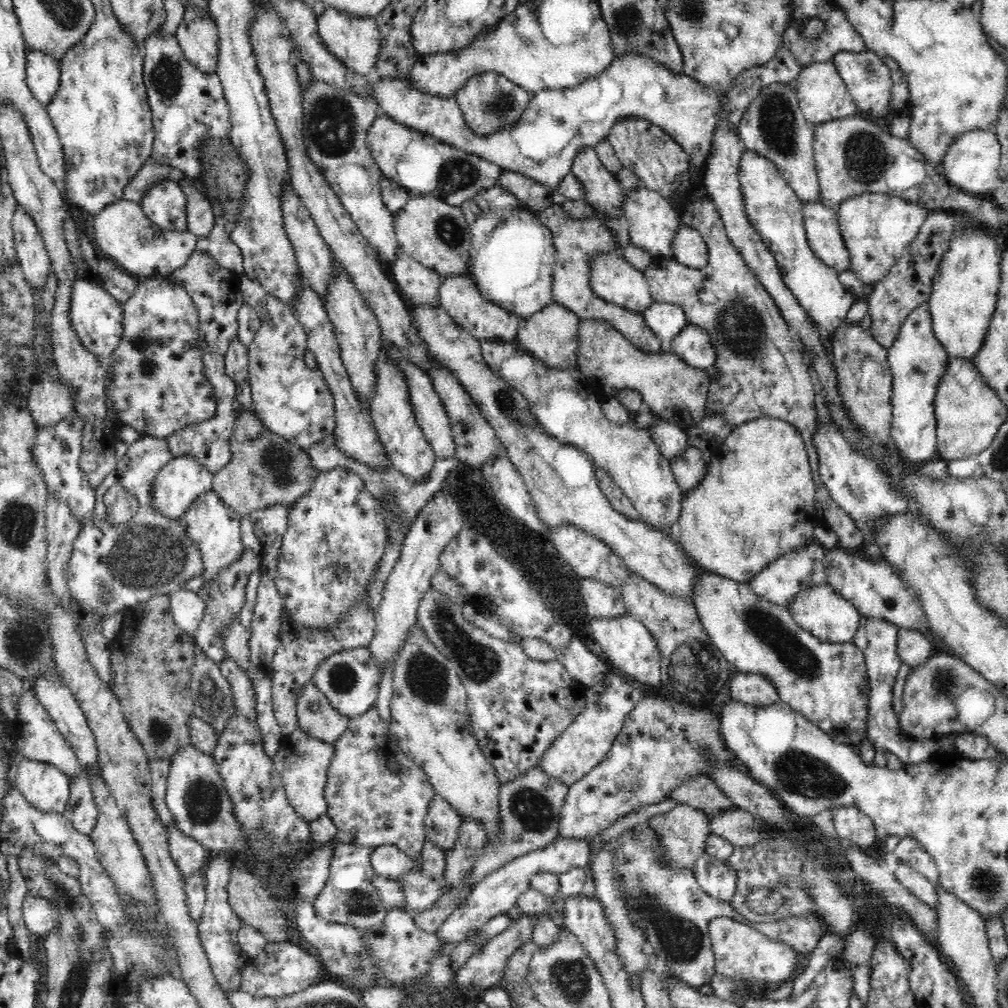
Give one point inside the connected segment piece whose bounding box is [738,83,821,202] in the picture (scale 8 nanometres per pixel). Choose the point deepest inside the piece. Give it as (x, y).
(774, 126)

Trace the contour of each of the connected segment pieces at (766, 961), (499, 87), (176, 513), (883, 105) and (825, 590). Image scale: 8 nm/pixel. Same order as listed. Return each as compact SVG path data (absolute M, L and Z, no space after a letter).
M718 917L710 922L710 939L715 954L715 973L722 974L738 982L764 981L768 985L777 986L784 982L794 981L802 974L802 963L798 964L797 956L800 953L768 939L765 935L751 928L746 923L734 921L733 918Z
M486 72L470 78L466 85L456 92L455 97L466 124L474 133L485 137L506 128L514 129L518 133L519 128L516 125L521 114L527 109L532 94L502 74Z
M190 455L175 457L168 465L161 468L158 476L154 478L154 486L152 486L153 507L162 516L178 520L200 495L212 491L213 478L214 474L202 463L196 461L196 458L190 457Z
M868 48L855 53L842 51L834 55L832 62L848 87L854 103L858 105L860 114L866 112L866 114L872 114L872 116L880 118L890 113L887 110L891 101L892 71L880 56Z
M829 584L810 586L808 590L802 590L800 594L796 594L796 598L792 600L788 609L798 626L801 626L806 632L824 642L840 644L853 642L862 617L856 607L842 595L836 594L836 591Z

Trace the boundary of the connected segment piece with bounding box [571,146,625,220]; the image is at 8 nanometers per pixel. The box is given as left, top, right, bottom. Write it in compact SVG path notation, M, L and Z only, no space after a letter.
M588 146L578 152L571 173L580 180L584 199L590 206L616 220L624 218L625 190L617 176L602 164L594 148Z

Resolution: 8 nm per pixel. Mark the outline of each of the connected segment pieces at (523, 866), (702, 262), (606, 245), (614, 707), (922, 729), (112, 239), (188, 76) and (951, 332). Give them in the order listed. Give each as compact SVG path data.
M558 838L543 849L538 849L530 853L514 857L498 870L490 872L484 880L480 880L472 888L470 896L466 898L466 904L458 908L444 922L444 925L436 932L440 941L447 944L459 944L467 940L471 933L480 930L492 918L505 914L517 906L518 898L526 893L530 887L530 878L539 871L550 872L553 875L572 870L572 868L585 868L589 862L589 845L585 839Z
M684 222L672 240L672 254L676 261L688 268L702 270L708 264L708 247L702 235Z
M552 204L546 210L537 212L537 217L553 234L556 257L553 272L553 302L575 312L580 321L592 318L598 322L605 322L613 326L635 347L647 353L664 351L661 348L661 340L650 330L644 320L643 313L634 313L621 306L602 300L602 298L594 295L592 285L590 285L590 262L598 254L621 253L621 257L626 262L629 262L636 270L640 270L643 273L650 268L653 256L634 243L627 242L625 245L620 245L618 241L614 241L612 231L598 217L584 217L583 220L570 218L564 211L563 205Z
M609 672L602 682L585 689L586 706L574 722L564 730L562 736L552 743L552 746L536 763L546 774L567 785L573 785L584 778L613 747L618 733L623 729L623 722L629 712L645 699L645 694L635 687L634 680L625 678L619 672Z
M937 648L924 664L913 667L908 673L903 694L904 706L898 718L902 733L920 740L935 740L944 734L964 733L965 726L958 722L956 696L964 694L968 688L984 688L986 681L982 674L960 657Z
M120 199L106 206L94 220L94 241L99 252L130 274L167 276L187 263L196 249L196 235L189 229L166 230L146 217L140 203Z
M160 29L151 32L143 44L144 85L153 113L155 138L150 157L194 179L202 176L198 146L204 138L229 138L230 107L217 72L206 73L190 63L182 52L177 36Z
M964 218L961 231L954 231L950 237L927 302L934 334L950 357L972 360L981 349L997 305L1002 253L996 238L972 228L969 218Z

